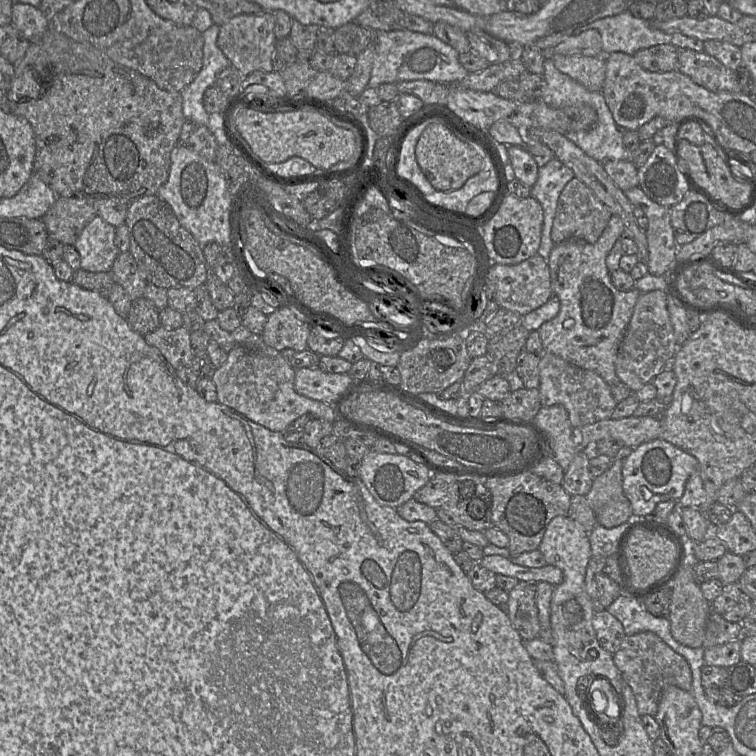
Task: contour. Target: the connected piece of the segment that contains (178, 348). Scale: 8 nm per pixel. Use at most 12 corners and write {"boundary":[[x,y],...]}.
{"boundary":[[160,326],[143,337],[173,369],[191,367],[190,331]]}

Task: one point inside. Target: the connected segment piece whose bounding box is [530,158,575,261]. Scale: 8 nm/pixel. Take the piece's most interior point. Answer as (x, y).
(552, 177)

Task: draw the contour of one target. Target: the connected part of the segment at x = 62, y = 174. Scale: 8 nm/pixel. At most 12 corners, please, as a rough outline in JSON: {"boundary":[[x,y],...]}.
{"boundary":[[52,27],[4,107],[57,197],[157,195],[181,92]]}

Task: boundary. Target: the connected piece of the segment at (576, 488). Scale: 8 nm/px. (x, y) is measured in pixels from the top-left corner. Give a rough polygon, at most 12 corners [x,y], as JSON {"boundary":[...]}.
{"boundary":[[576,452],[561,485],[570,496],[585,496],[593,482],[592,455]]}

